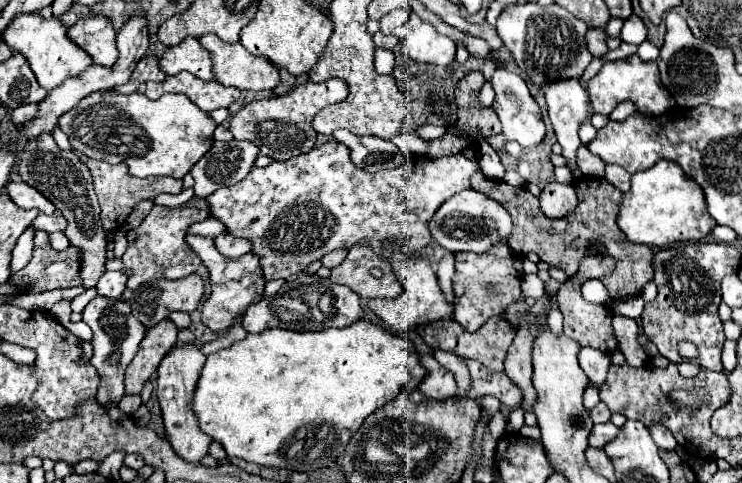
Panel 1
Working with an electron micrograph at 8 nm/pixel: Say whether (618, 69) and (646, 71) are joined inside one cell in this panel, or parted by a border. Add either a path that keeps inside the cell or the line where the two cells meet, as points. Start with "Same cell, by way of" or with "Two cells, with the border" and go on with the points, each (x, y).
Same cell, by way of (632, 71)

